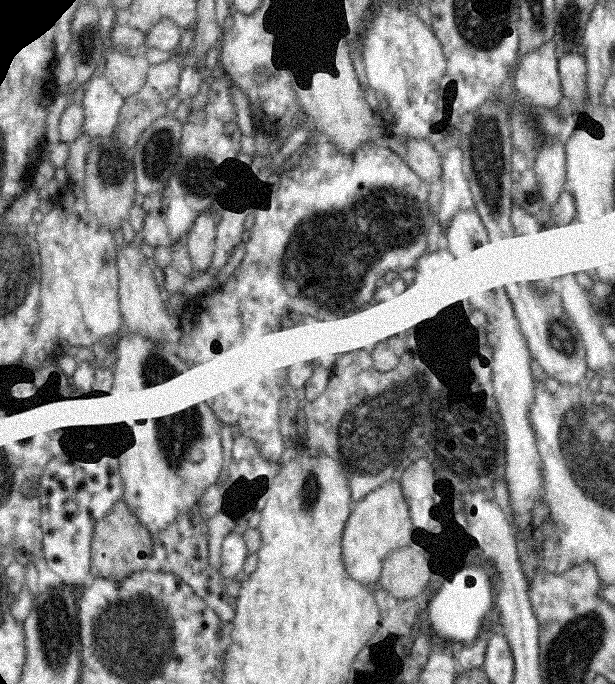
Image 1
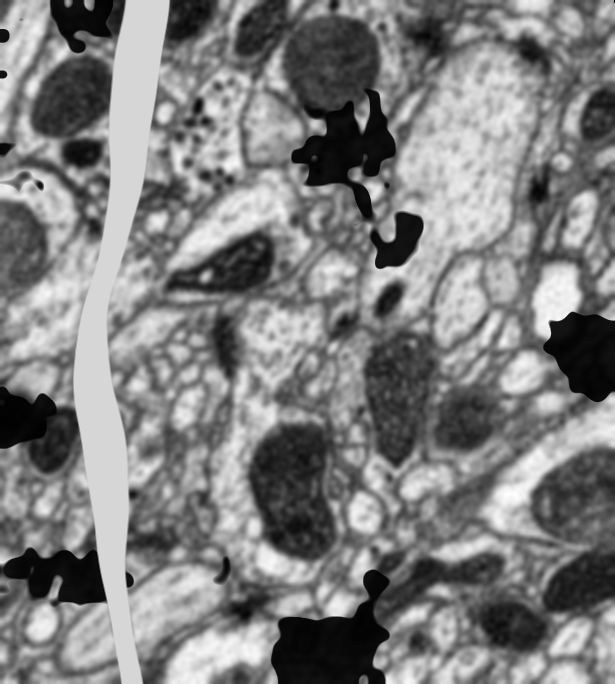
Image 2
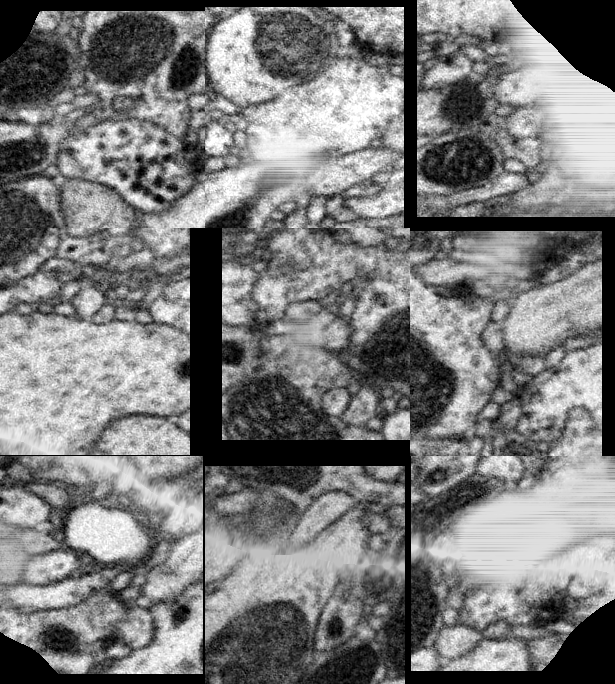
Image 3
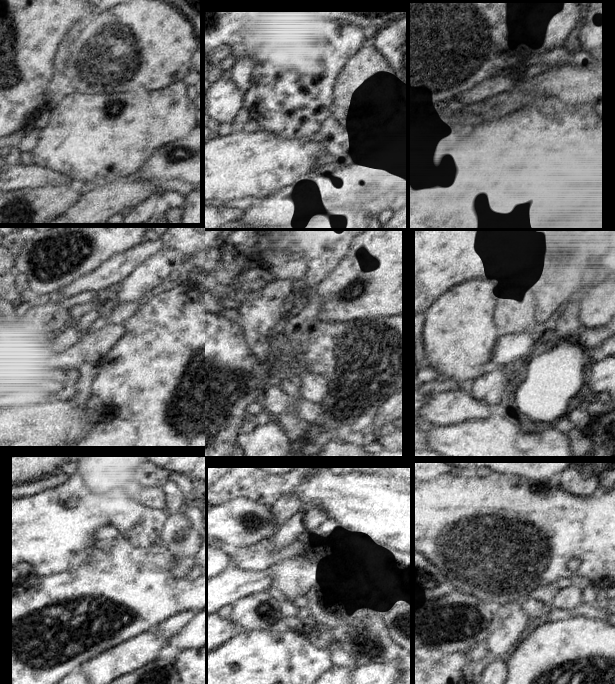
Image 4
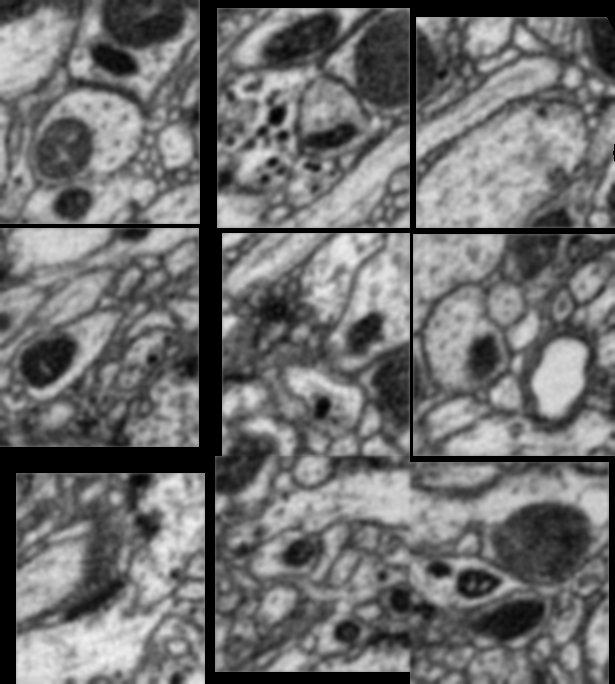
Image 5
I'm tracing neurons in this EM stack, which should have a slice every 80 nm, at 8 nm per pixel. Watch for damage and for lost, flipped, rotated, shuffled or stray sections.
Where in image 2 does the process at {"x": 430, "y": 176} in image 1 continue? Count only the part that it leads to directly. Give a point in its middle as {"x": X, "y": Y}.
{"x": 286, "y": 608}

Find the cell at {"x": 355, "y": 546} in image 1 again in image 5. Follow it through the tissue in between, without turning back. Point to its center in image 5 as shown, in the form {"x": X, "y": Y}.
{"x": 467, "y": 351}

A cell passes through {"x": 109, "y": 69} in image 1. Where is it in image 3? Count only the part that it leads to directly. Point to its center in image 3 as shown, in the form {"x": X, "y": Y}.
{"x": 523, "y": 124}

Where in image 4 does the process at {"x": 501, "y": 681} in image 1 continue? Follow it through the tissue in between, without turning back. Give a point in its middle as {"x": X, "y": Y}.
{"x": 613, "y": 375}

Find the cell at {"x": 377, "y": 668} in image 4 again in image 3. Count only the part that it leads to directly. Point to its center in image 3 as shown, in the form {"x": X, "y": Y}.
{"x": 422, "y": 665}

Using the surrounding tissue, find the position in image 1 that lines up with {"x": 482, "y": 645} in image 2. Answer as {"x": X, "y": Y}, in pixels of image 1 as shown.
{"x": 603, "y": 271}

